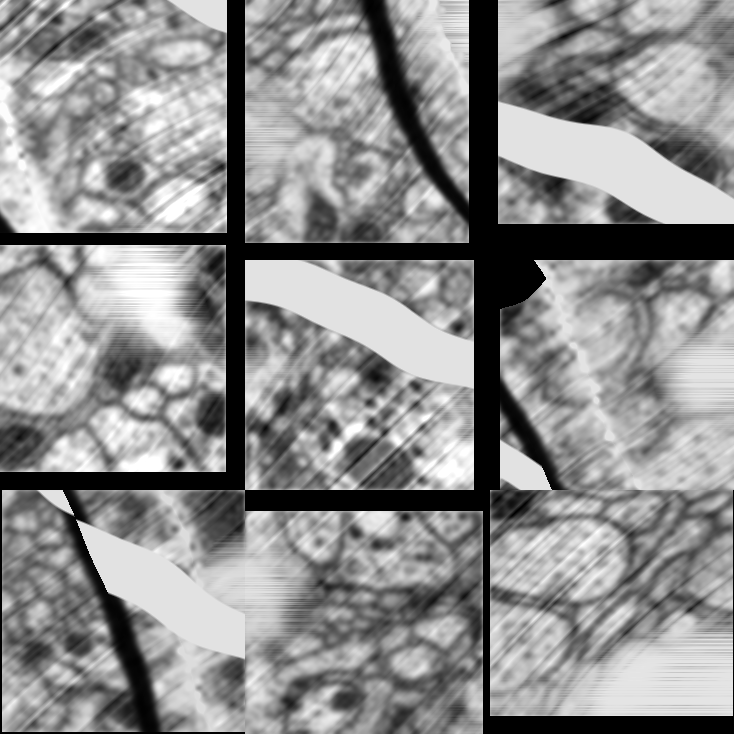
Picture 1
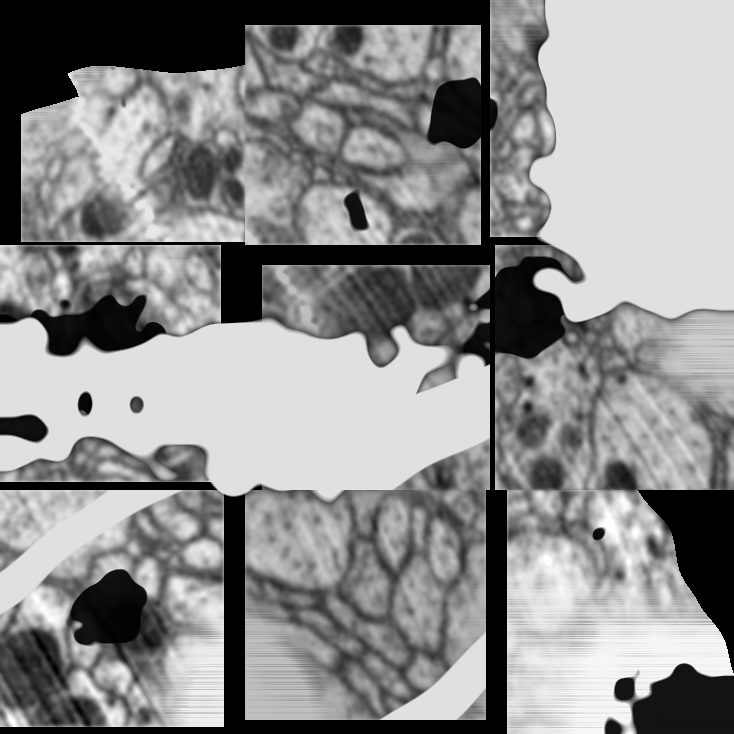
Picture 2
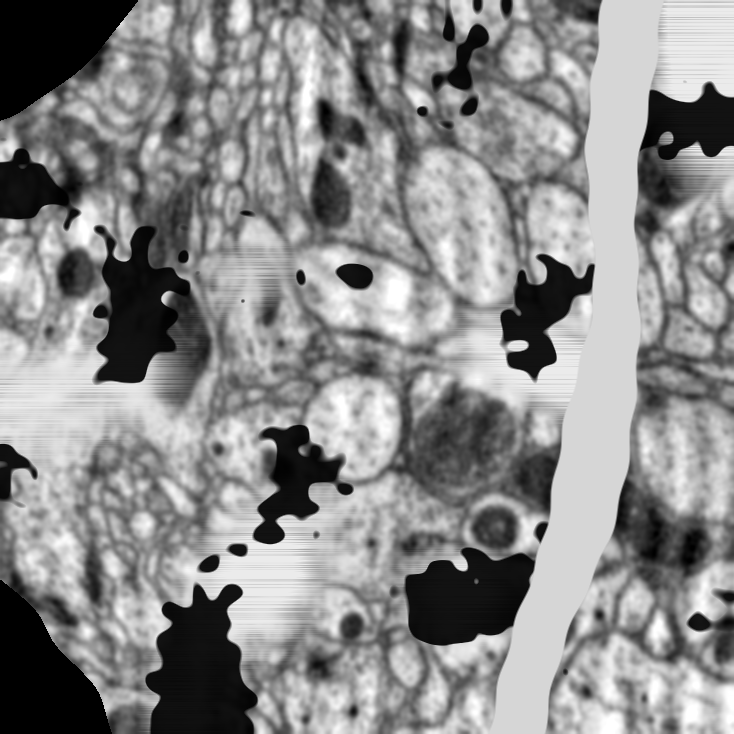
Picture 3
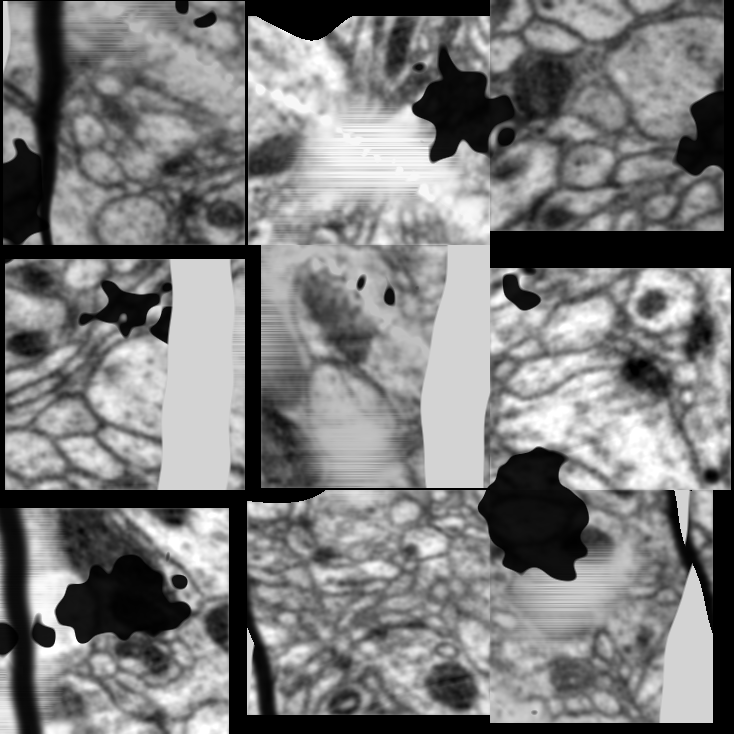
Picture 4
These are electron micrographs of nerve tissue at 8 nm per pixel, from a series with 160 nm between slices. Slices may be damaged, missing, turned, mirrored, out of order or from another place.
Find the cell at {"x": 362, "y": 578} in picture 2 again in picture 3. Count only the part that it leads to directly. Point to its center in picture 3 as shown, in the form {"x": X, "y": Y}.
{"x": 686, "y": 337}

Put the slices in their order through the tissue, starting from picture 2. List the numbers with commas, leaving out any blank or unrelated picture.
2, 4, 1, 3

